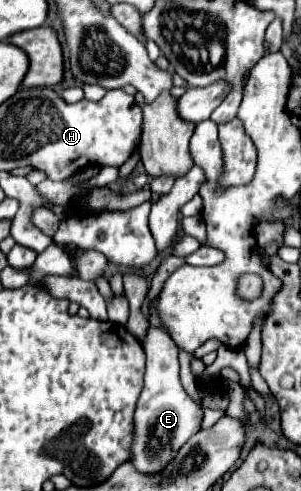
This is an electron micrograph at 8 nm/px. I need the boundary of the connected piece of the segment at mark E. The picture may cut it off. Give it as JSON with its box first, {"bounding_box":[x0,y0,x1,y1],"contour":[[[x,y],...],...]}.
{"bounding_box":[133,327,203,471],"contour":[[[149,327],[143,337],[143,347],[147,353],[147,371],[145,371],[145,389],[139,397],[135,411],[135,443],[133,443],[133,463],[139,471],[157,471],[169,463],[171,455],[201,429],[203,411],[201,407],[185,393],[179,381],[179,361],[177,345],[163,327]]]}

